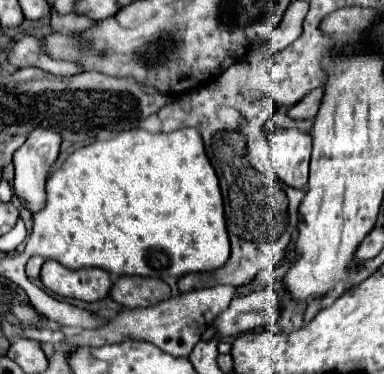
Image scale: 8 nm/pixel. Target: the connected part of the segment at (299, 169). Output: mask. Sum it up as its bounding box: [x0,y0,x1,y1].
[268,129,312,187]

